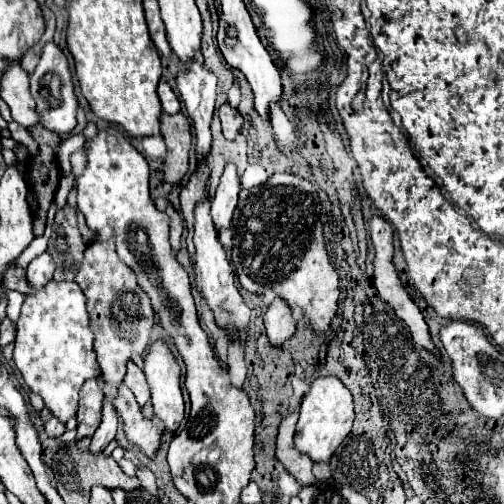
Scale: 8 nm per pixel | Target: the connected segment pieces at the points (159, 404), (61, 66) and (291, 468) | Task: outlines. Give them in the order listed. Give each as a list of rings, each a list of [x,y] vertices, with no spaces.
[[[156,340],[144,354],[144,374],[152,392],[154,414],[166,430],[176,430],[184,418],[180,366],[164,340]]]
[[[48,42],[42,48],[40,54],[40,62],[36,66],[36,70],[30,74],[30,92],[36,100],[36,114],[40,118],[40,124],[62,136],[62,134],[70,134],[76,128],[76,94],[74,94],[74,84],[72,84],[72,74],[68,74],[68,60],[62,54],[62,50],[54,44]]]
[[[290,408],[290,412],[282,418],[278,426],[278,448],[276,458],[284,464],[284,468],[300,482],[300,484],[314,484],[316,478],[312,474],[312,460],[310,456],[298,452],[294,448],[294,428],[296,428],[298,412]]]

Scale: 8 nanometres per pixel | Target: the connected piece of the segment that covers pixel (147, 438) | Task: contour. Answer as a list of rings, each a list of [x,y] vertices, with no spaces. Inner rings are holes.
[[[122,384],[118,388],[118,398],[114,398],[114,408],[118,408],[118,416],[122,418],[124,432],[130,442],[142,448],[146,456],[154,456],[160,446],[160,430],[142,416],[138,402],[134,400],[134,394]]]

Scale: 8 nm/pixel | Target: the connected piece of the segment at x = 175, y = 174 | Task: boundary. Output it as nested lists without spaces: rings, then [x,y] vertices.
[[[162,114],[162,136],[168,148],[168,158],[164,162],[166,182],[180,182],[188,172],[188,156],[192,148],[192,126],[190,120],[180,114]]]

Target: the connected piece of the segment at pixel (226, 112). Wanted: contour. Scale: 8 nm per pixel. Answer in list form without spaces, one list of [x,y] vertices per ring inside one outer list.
[[[222,104],[218,114],[220,114],[220,120],[222,120],[222,134],[224,134],[224,138],[234,140],[234,136],[238,134],[238,130],[242,126],[240,112],[234,110],[230,104]]]

